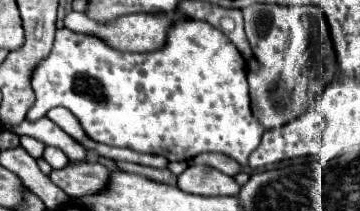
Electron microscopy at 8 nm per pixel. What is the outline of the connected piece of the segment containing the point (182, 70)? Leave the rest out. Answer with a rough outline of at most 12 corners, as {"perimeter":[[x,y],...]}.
{"perimeter":[[205,20],[119,52],[61,28],[31,84],[95,142],[219,152],[263,126],[245,58]]}

